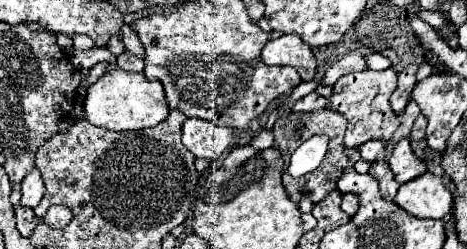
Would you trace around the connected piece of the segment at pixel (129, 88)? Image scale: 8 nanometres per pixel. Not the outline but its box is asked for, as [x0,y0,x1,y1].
[83,69,169,131]

